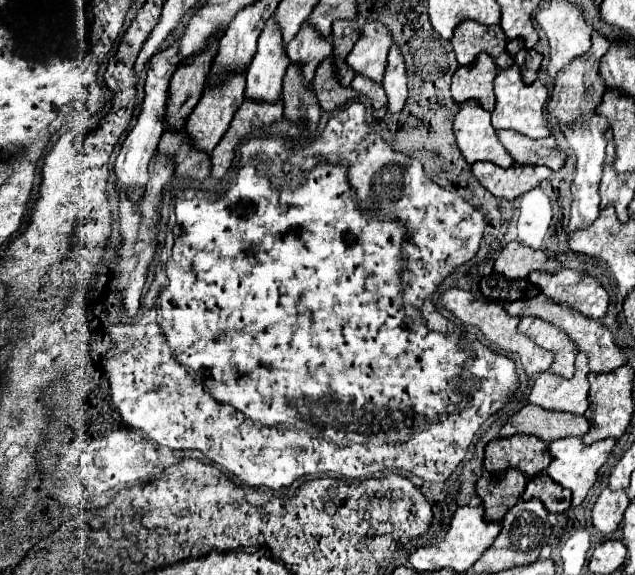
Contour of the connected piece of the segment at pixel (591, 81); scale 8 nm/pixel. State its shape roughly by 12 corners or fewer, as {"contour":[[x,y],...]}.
{"contour":[[594,31],[588,53],[556,75],[550,117],[562,129],[594,111],[606,89],[598,65],[610,41]]}

